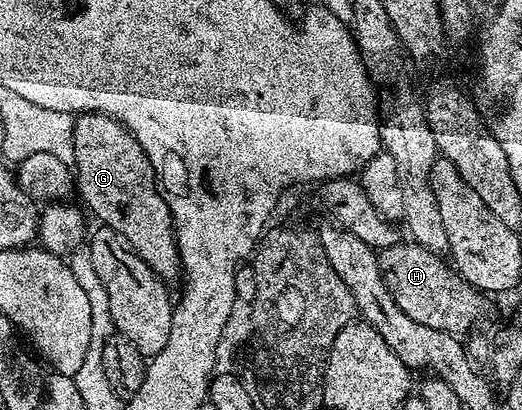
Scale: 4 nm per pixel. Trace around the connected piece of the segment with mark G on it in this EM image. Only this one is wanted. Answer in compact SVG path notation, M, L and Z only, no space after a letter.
M79 114L74 119L74 128L75 156L72 166L76 171L76 194L77 197L82 197L81 205L91 215L94 213L101 225L110 226L120 234L159 278L171 280L177 274L179 277L184 269L182 257L178 254L178 241L174 235L174 218L170 215L170 209L154 177L154 169L144 148L140 148L140 144L126 126L121 126L115 118L107 114Z

